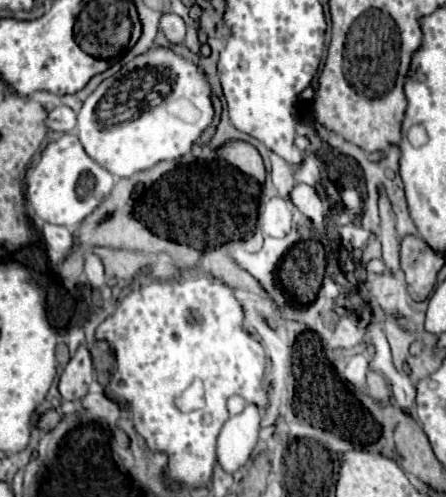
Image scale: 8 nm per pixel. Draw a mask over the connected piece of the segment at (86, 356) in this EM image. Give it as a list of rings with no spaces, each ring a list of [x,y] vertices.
[[[83,343],[67,367],[63,369],[63,375],[59,379],[59,393],[65,401],[77,401],[87,395],[89,383],[91,383],[91,373],[93,373],[93,363],[91,363],[91,353],[87,345]]]

